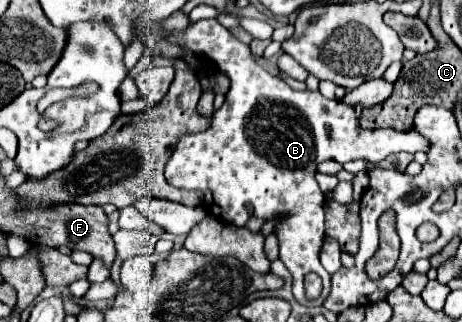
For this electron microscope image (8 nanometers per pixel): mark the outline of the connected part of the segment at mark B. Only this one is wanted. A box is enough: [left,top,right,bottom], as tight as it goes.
[145,20,431,306]

